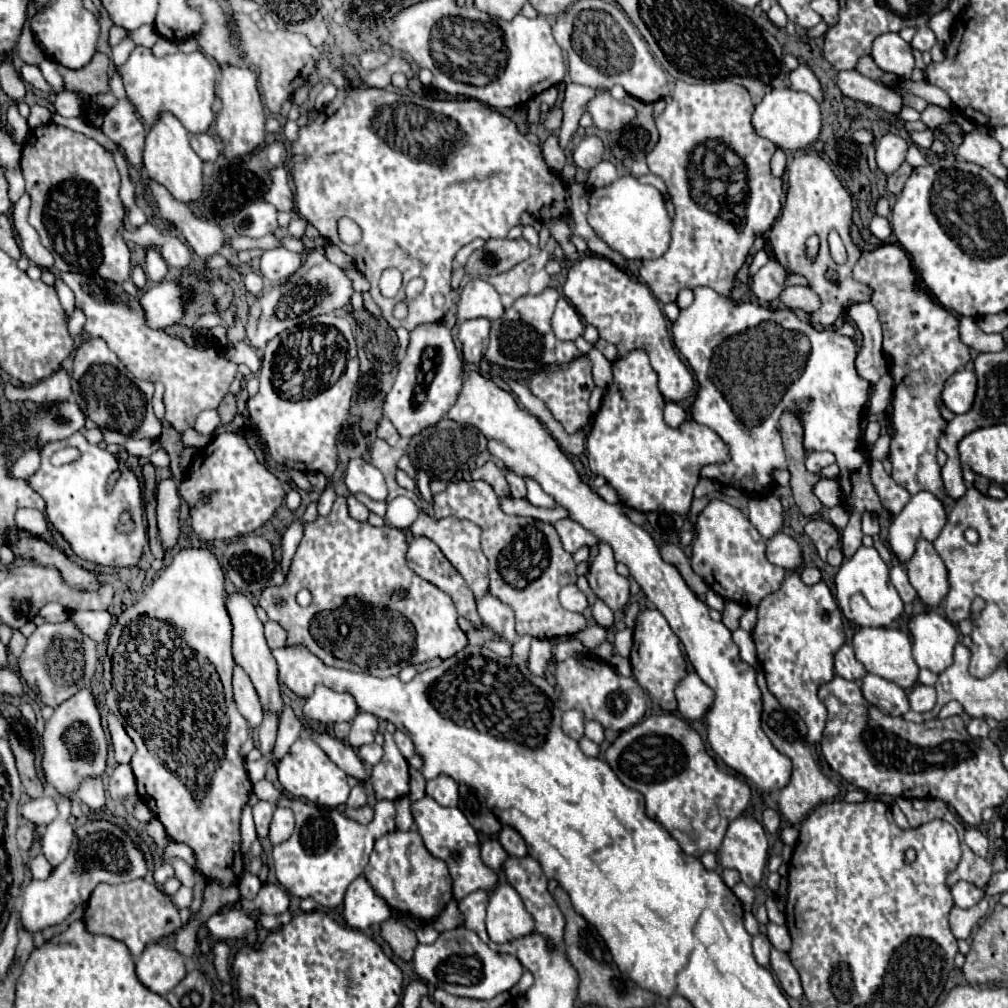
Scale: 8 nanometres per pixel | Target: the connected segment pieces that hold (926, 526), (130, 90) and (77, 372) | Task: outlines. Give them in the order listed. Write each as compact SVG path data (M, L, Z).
M919 492L911 496L909 504L891 520L889 526L889 546L899 562L907 564L915 554L915 544L919 538L933 542L943 530L947 518L943 502L931 492Z
M137 46L131 52L129 60L121 66L121 76L129 100L135 104L141 120L149 126L153 126L163 112L173 114L191 134L207 132L207 128L215 120L211 106L215 100L213 90L217 74L213 64L201 52L191 52L191 54L177 52L165 58L155 58L149 48Z
M89 338L85 340L73 358L71 374L73 400L81 406L87 424L85 428L99 428L105 444L123 446L129 438L149 438L157 440L161 434L161 422L153 414L153 384L135 378L123 362L109 350L105 340Z

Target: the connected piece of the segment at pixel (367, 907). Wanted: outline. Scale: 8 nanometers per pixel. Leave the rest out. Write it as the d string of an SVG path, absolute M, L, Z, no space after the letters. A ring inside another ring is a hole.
M359 876L351 882L351 886L345 892L341 916L347 926L365 930L373 924L381 924L387 918L391 918L391 910L385 904L385 900L373 892L371 884L363 876Z

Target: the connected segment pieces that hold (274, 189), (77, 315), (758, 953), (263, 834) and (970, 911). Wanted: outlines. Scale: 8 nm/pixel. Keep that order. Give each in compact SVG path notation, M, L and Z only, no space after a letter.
M277 168L271 172L271 176L273 176L273 184L271 184L269 192L265 194L265 200L271 202L281 212L293 212L295 202L293 202L293 192L287 182L287 170Z
M75 307L73 314L68 321L68 331L73 338L76 338L82 332L85 321L86 317L83 312Z
M759 934L752 938L752 949L755 960L763 966L763 968L769 968L769 950L771 950L771 944L767 940L765 934Z
M259 800L259 802L253 806L253 818L255 818L255 826L257 826L257 836L259 836L259 838L267 838L273 812L275 812L275 806L269 804L269 802L261 802L261 800Z
M985 895L979 904L973 908L959 908L953 906L951 908L951 916L949 916L949 924L951 924L951 932L955 934L955 938L969 938L973 928L977 926L977 922L987 914L987 906L989 906L989 896Z

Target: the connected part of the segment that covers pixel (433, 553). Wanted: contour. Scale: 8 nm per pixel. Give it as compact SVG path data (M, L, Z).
M423 536L413 538L409 544L407 562L415 574L429 580L431 584L435 584L453 598L459 616L467 618L475 628L483 628L483 622L475 610L473 592L469 590L463 576L443 556L443 552L435 542L429 542L429 538Z

